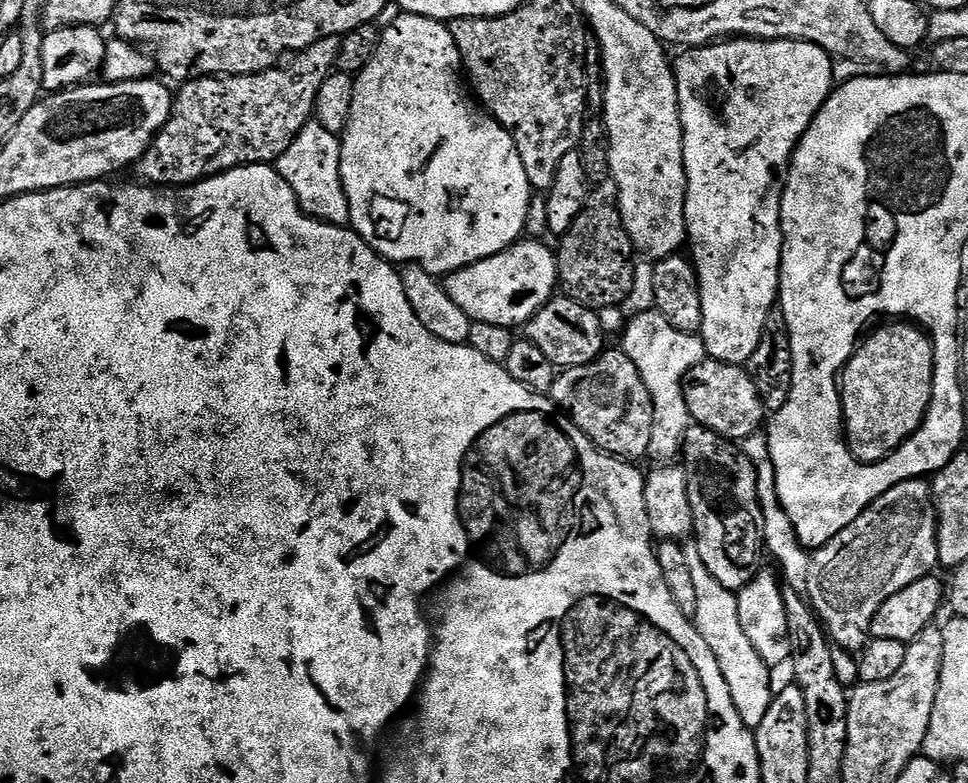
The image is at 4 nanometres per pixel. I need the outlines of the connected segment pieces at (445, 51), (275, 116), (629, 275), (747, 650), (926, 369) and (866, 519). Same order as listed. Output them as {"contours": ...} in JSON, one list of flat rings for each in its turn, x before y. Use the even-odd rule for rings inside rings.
{"contours":[[[400,14,397,17,388,29,385,27,381,31,380,45,376,47,372,61,354,80,354,102,350,106,350,118,347,126,344,127,340,146,342,186,350,202,352,231,357,232,379,256,383,256,385,260,396,266,417,264,430,275,443,278,449,272,456,272,482,258,490,258,506,250,511,244,517,243,525,235,524,223,528,220,528,207,532,204,534,189,526,178,526,166,522,166,522,158,518,154,518,146,514,146,514,138,470,95,462,79,460,51,452,37,451,27,447,23,431,20,425,16]],[[339,36,322,38,295,57,292,68,277,66,267,72,255,72,245,76,202,76,179,85,172,101,172,117,160,133,152,139,152,145,140,155,134,165,141,181,153,186,183,186,240,168,244,164,272,164,294,142,294,138,314,116,316,95,322,82,331,76,336,67,336,51]],[[615,191,600,192,597,196,595,193,580,211,578,218,570,226,570,230,559,237,560,248,555,249,556,269,560,275,558,284,563,295,593,310,618,307,631,294,632,287,636,284,636,264,632,261,632,256,634,257,632,240,626,234,620,217,620,209,616,203]],[[696,570,692,577,696,595,695,626,702,638,706,638,706,646,710,646,714,658,718,658,722,678,726,678,726,686,730,686,730,698,734,698,734,710,738,710,738,718,742,718,748,728,755,730,762,726,762,718,766,718,766,710,770,710,774,699,769,665,758,658,758,650,750,646,750,638,746,638,746,630,742,630,742,622,738,618,737,593,726,590,726,586,722,586,722,582,718,582,718,578,709,572]],[[880,312,876,324,872,324,876,336,871,336,868,344,864,344,864,324,860,324,856,336,852,336,852,348,860,348,860,356,852,360,848,376,844,376,844,372,840,372,840,376,832,372,832,388,841,388,844,420,857,444,854,454,869,463,884,459,915,433,933,401,931,337,910,321,910,312],[882,326,884,332,880,332]],[[927,479,903,480,894,485,886,494,882,494,865,512,858,514,846,530,842,530,829,544,811,553,806,587,811,607,817,617,826,622,830,640,837,649,845,648,853,654,859,653,870,639,874,614,886,598,890,598,906,586,918,582,923,576,933,575,940,564,938,539,938,517,936,501,932,498,932,485]]]}

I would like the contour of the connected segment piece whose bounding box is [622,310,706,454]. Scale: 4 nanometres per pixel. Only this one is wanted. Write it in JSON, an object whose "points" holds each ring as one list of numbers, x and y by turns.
{"points":[[655,310,640,312,628,324,624,332,622,351,638,366,638,374,642,374,642,382,646,382,646,390,650,390,650,398,654,406,654,430,650,442,650,453,672,452,681,447,686,430,690,426,690,417,684,382,688,372,706,359,704,341,694,332,683,332,670,324,664,315]]}

